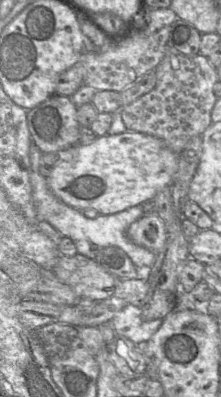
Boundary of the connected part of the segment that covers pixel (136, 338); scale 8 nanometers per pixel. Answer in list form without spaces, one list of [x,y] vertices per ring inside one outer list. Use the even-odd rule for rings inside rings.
[[[127,304],[111,320],[115,334],[127,338],[134,344],[150,340],[162,325],[163,319],[144,321],[141,313],[142,308]]]

